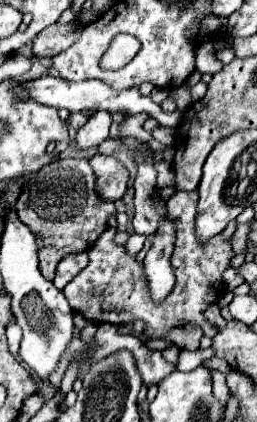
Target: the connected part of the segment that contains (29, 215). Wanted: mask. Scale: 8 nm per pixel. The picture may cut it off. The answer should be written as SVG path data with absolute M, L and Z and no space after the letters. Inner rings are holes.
M58 158L54 162L50 162L48 166L40 168L38 172L30 174L18 200L16 200L16 212L18 218L34 232L34 234L42 234L44 236L44 248L40 250L40 274L46 280L52 280L56 264L72 252L80 252L86 250L94 244L94 240L108 228L108 220L112 214L116 214L114 202L110 200L102 200L96 192L96 174L90 168L88 160L84 158Z

